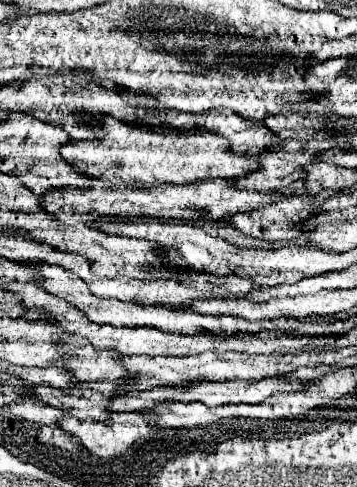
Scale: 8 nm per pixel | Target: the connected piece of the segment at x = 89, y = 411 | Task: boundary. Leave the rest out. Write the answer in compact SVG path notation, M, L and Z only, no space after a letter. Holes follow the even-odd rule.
M39 386L37 394L41 400L45 398L45 404L67 410L69 414L73 414L79 420L113 418L113 412L109 410L111 400L109 400L109 396L103 396L101 392L95 392L93 396L85 398L85 396L69 396L69 394L63 394L61 390L53 390L49 386ZM49 394L55 394L55 396L49 396Z

